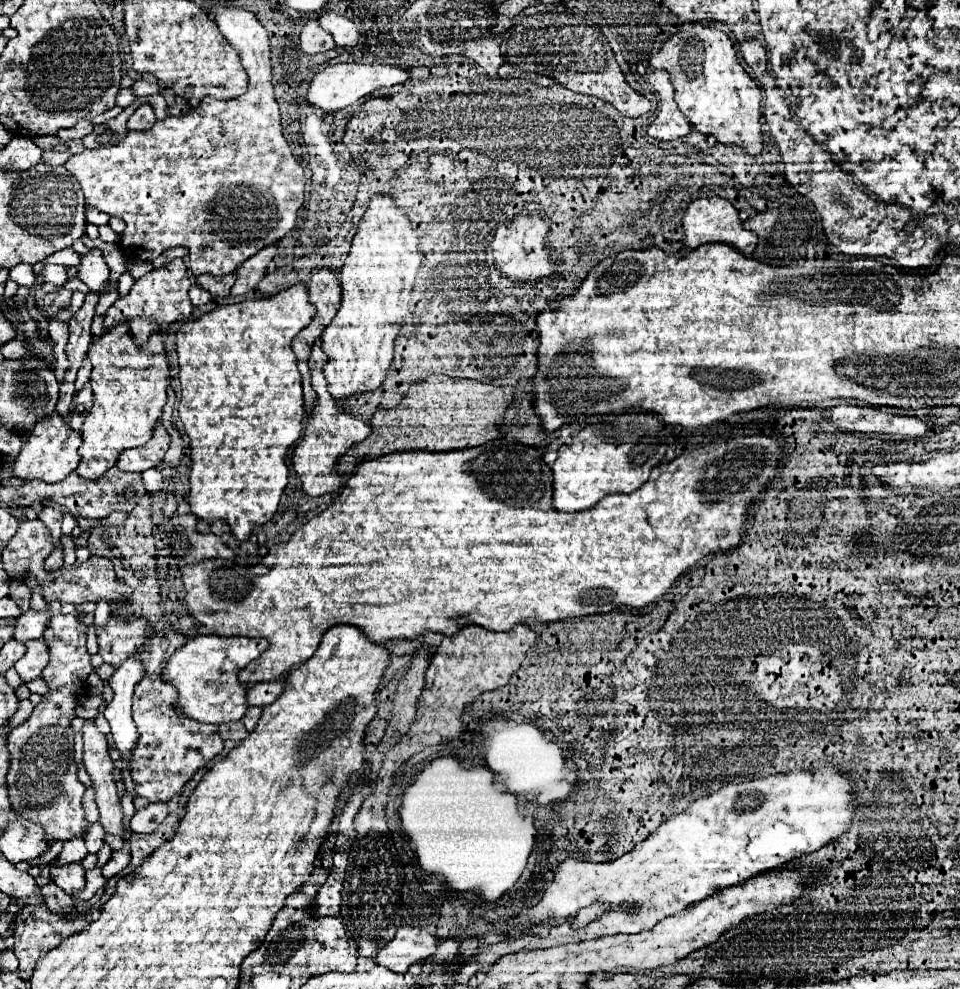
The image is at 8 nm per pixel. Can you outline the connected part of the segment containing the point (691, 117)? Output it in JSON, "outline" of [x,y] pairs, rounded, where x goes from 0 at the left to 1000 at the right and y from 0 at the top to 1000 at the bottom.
{"outline":[[[722,23],[714,31],[699,35],[676,64],[699,74],[703,104],[726,132],[743,137],[749,145],[770,147],[780,157],[793,155],[793,92],[768,62],[764,41],[755,31],[745,25]]]}

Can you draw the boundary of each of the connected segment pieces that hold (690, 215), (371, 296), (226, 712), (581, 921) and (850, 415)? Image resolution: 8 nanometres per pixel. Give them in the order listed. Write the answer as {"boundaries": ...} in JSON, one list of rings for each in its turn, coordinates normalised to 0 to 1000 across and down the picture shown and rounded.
{"boundaries":[[[[730,199],[724,201],[711,219],[711,234],[714,234],[714,250],[724,252],[732,246],[759,246],[768,250],[774,258],[782,258],[789,248],[789,236],[778,234],[770,221],[770,213],[753,199]]],[[[401,195],[389,197],[353,278],[357,294],[355,312],[334,339],[334,353],[343,361],[336,377],[343,387],[343,397],[349,403],[389,395],[401,383],[409,363],[409,347],[426,316],[430,286],[439,270],[434,250],[436,240],[422,213],[411,207],[409,199]]],[[[205,642],[195,646],[195,652],[189,652],[180,664],[174,668],[174,674],[170,676],[168,685],[170,689],[178,691],[184,699],[186,705],[180,711],[182,719],[191,725],[203,727],[207,731],[239,731],[239,729],[249,729],[255,719],[257,719],[257,709],[255,709],[255,695],[247,689],[247,680],[266,664],[270,664],[278,656],[278,648],[274,646],[257,646],[257,644],[226,644],[226,642]]],[[[616,915],[616,917],[605,919],[605,921],[603,921],[603,925],[599,927],[597,937],[607,937],[607,935],[611,935],[614,931],[622,929],[622,927],[624,927],[624,923],[628,923],[628,919],[632,919],[632,915]]],[[[876,407],[866,414],[866,424],[874,434],[886,438],[916,438],[933,440],[941,444],[961,441],[967,431],[956,422],[928,420],[911,412],[897,412]]]]}

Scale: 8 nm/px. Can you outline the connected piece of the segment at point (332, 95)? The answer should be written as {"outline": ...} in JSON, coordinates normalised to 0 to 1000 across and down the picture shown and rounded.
{"outline":[[[361,64],[361,66],[343,66],[341,70],[332,72],[320,92],[320,104],[326,108],[332,108],[336,112],[353,112],[364,106],[368,106],[372,100],[389,94],[397,88],[407,88],[414,84],[424,82],[424,74],[418,68],[411,66],[374,66],[374,64]]]}

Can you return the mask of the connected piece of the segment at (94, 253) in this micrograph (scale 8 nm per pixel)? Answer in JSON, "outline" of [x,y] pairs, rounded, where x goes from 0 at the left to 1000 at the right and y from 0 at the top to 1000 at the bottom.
{"outline":[[[95,252],[93,256],[84,258],[84,266],[80,268],[80,280],[99,296],[109,288],[114,280],[114,270],[103,252]]]}

